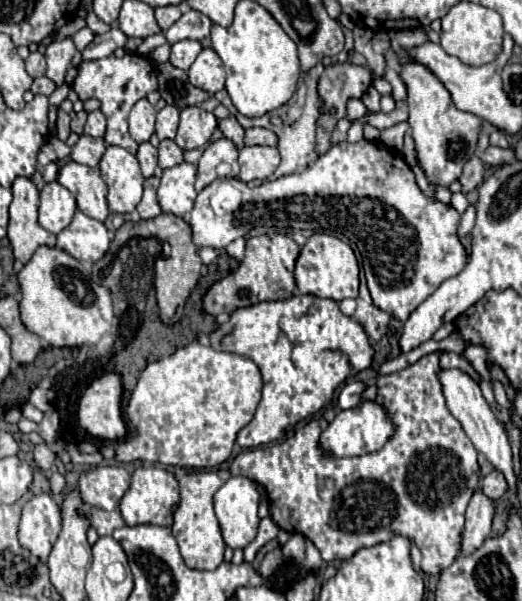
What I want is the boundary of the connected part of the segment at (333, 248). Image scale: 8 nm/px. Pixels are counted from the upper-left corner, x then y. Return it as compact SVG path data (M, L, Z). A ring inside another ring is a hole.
M314 233L306 241L306 245L302 247L296 259L296 285L300 293L308 293L316 297L328 297L334 301L342 301L346 297L356 299L358 297L358 261L352 247L332 235Z

